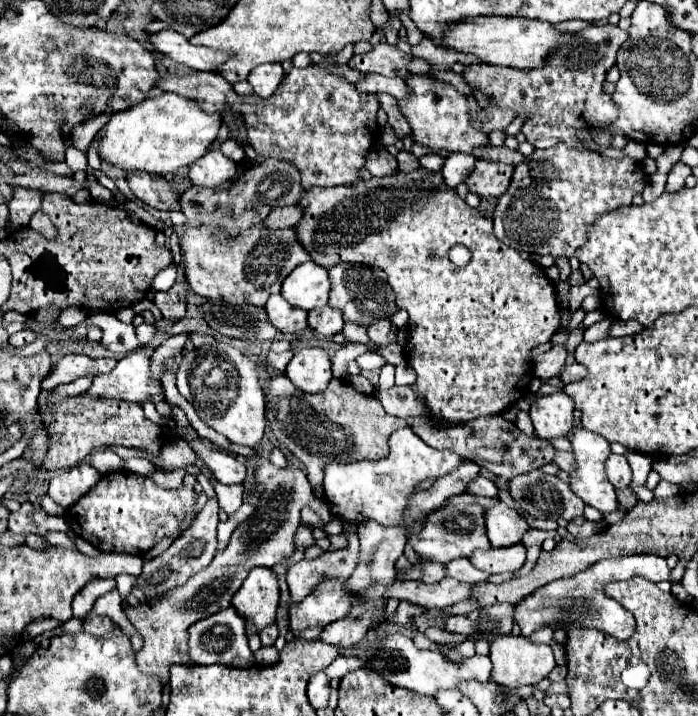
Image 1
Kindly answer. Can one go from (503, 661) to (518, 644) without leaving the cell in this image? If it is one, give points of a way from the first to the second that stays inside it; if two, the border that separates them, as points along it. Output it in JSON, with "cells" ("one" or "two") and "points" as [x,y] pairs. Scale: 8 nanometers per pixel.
{"cells":"one","points":[[511,653]]}

